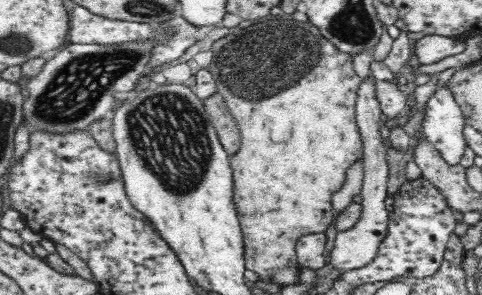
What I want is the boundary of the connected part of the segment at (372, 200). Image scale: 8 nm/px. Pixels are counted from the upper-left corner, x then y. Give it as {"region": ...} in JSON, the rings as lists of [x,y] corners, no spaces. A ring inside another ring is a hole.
{"region":[[[375,78],[361,83],[358,90],[358,98],[355,106],[355,119],[361,136],[363,148],[363,188],[361,192],[361,218],[352,228],[340,231],[335,238],[334,248],[330,253],[330,264],[340,272],[352,271],[374,260],[377,255],[379,244],[387,231],[389,220],[386,210],[386,197],[388,190],[388,163],[387,150],[384,145],[384,134],[381,106],[375,98]]]}

